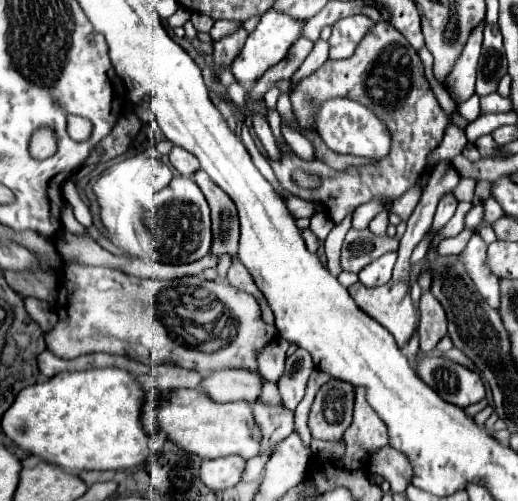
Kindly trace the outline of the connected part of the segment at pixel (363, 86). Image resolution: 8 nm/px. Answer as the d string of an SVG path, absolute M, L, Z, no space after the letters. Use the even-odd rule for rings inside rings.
M376 26L356 48L354 56L346 60L328 60L318 72L314 72L310 78L304 78L292 92L292 110L296 116L296 124L300 130L314 130L314 118L318 116L318 106L330 98L350 98L354 102L364 104L370 108L382 122L386 122L386 128L392 136L390 154L382 160L376 160L372 164L362 166L348 166L346 170L334 170L326 166L326 162L320 162L314 158L312 162L306 162L294 154L294 150L288 144L278 146L280 160L268 160L278 184L290 192L292 196L304 198L304 200L316 200L326 208L334 224L340 224L348 214L352 214L360 204L366 204L370 200L396 200L400 198L422 174L426 166L426 156L440 144L444 130L450 122L456 122L460 128L466 128L468 122L454 114L448 118L432 88L430 82L424 76L422 60L418 58L416 50L406 42L406 38L392 26ZM294 170L308 170L322 176L322 186L312 192L298 192L298 186L292 182Z

